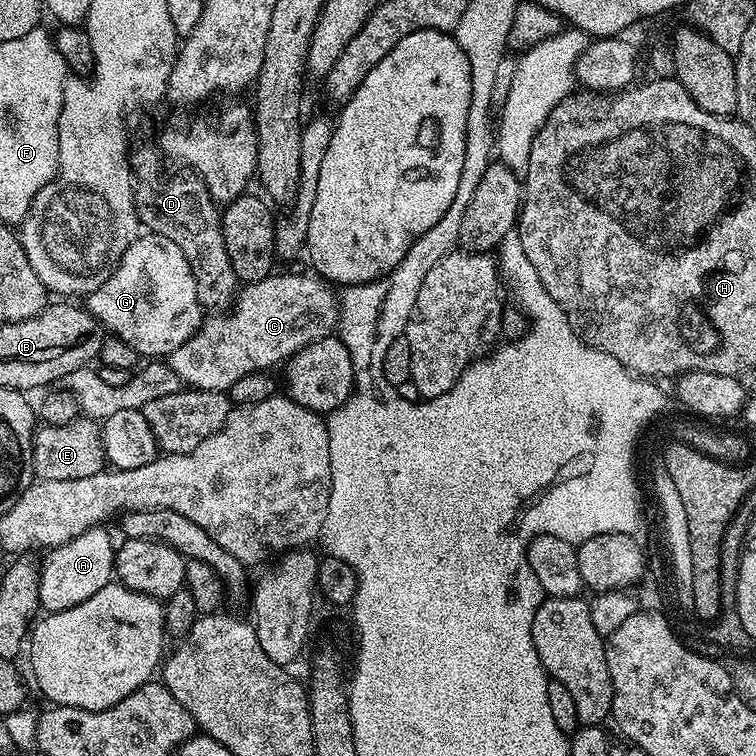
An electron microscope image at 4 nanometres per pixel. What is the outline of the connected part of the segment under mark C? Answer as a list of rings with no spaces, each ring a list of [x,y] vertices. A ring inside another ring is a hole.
[[[288,272],[285,276],[273,274],[245,283],[239,289],[231,309],[223,314],[209,315],[212,317],[209,320],[207,317],[200,329],[189,340],[182,342],[182,346],[178,346],[178,350],[174,350],[166,362],[188,388],[227,392],[234,386],[234,382],[238,382],[238,378],[251,372],[272,370],[276,363],[279,365],[287,361],[298,350],[310,346],[310,342],[333,335],[338,328],[340,309],[337,293],[332,293],[331,290],[333,291],[321,277],[315,274],[299,276],[296,272]]]

